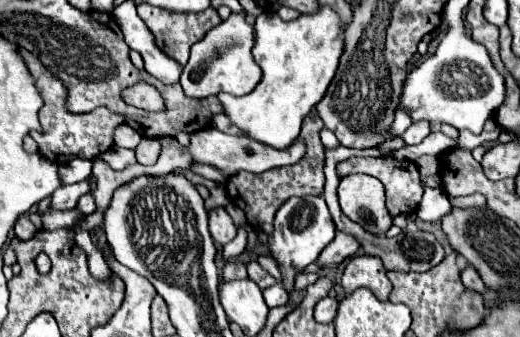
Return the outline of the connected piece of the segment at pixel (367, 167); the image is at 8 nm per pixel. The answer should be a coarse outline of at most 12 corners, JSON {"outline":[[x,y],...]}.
{"outline":[[349,158],[339,178],[375,176],[387,192],[393,218],[417,210],[423,188],[413,162]]}

